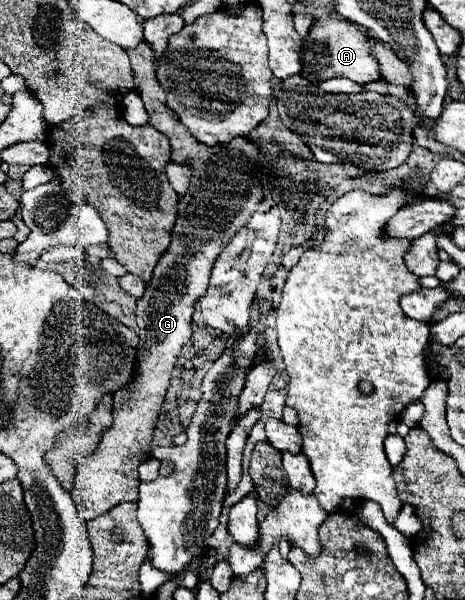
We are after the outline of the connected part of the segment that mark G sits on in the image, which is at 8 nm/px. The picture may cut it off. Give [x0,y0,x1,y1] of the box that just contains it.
[73,41,263,521]

